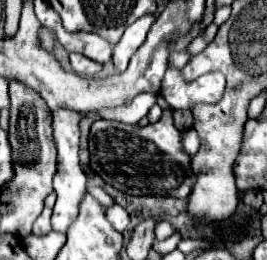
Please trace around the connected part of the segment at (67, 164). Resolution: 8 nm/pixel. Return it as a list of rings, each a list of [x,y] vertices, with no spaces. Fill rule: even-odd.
[[[56,110],[54,112],[54,140],[56,140],[56,148],[58,148],[58,170],[54,176],[54,192],[58,194],[56,206],[54,206],[54,214],[52,214],[52,228],[56,232],[66,232],[68,226],[76,220],[78,216],[78,204],[84,196],[86,190],[86,174],[80,166],[78,160],[78,122],[80,122],[80,114],[72,112],[72,110]]]

